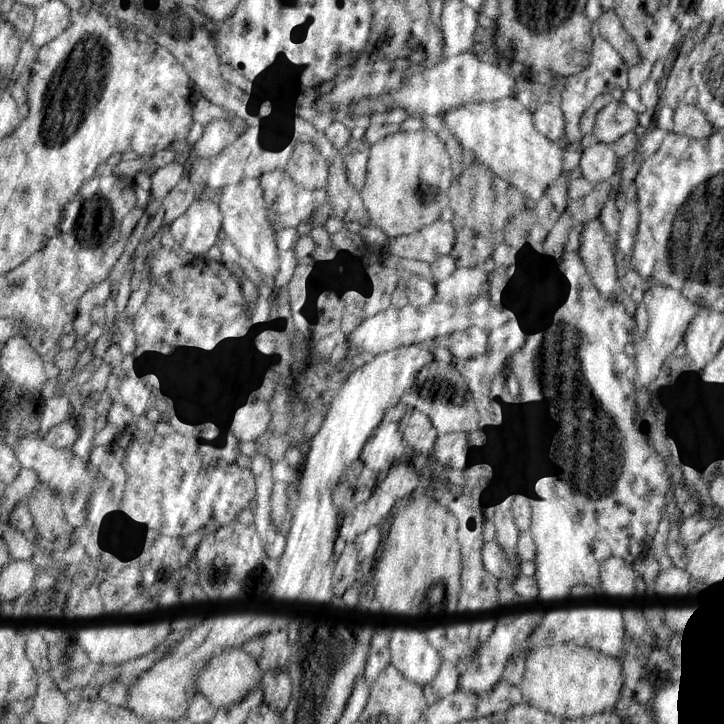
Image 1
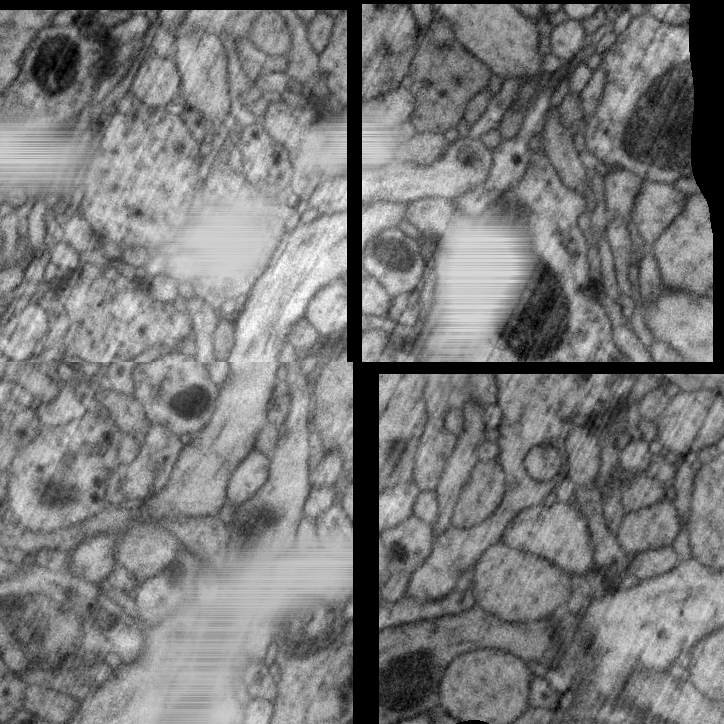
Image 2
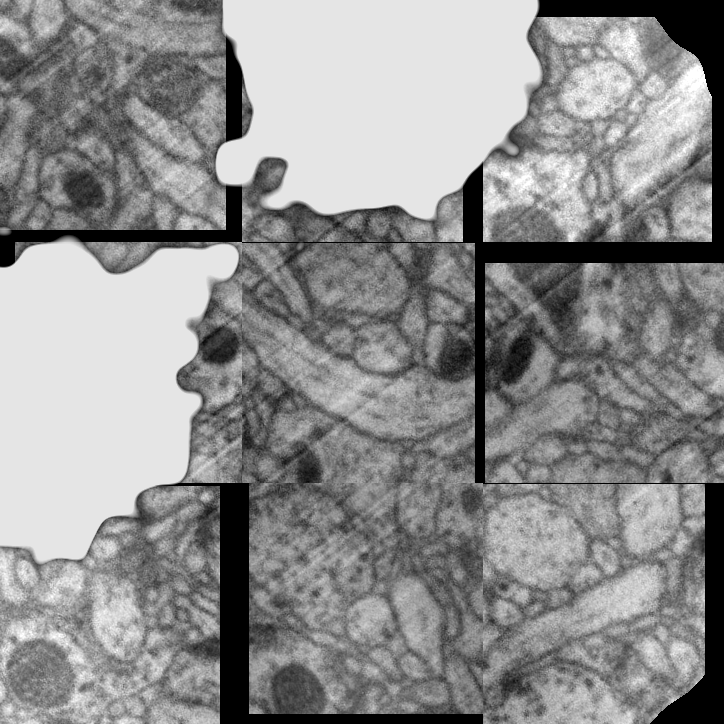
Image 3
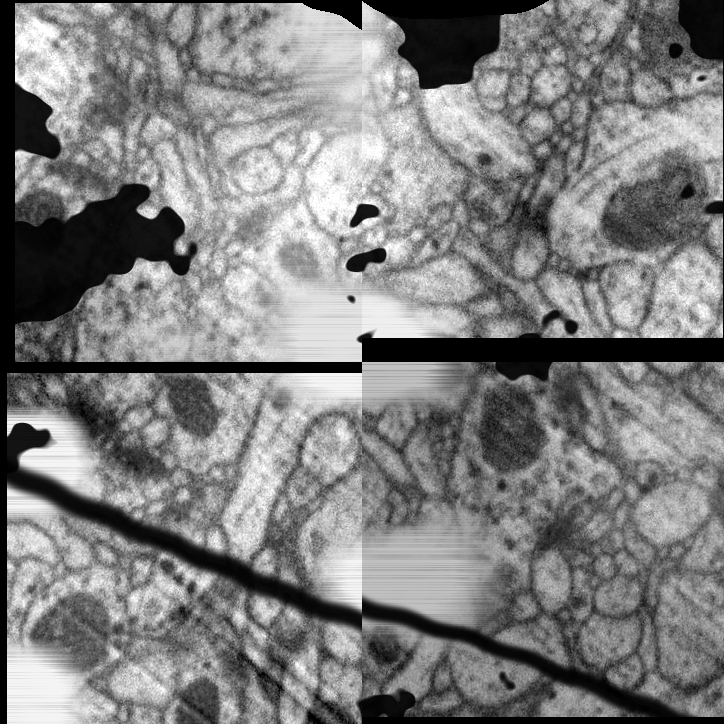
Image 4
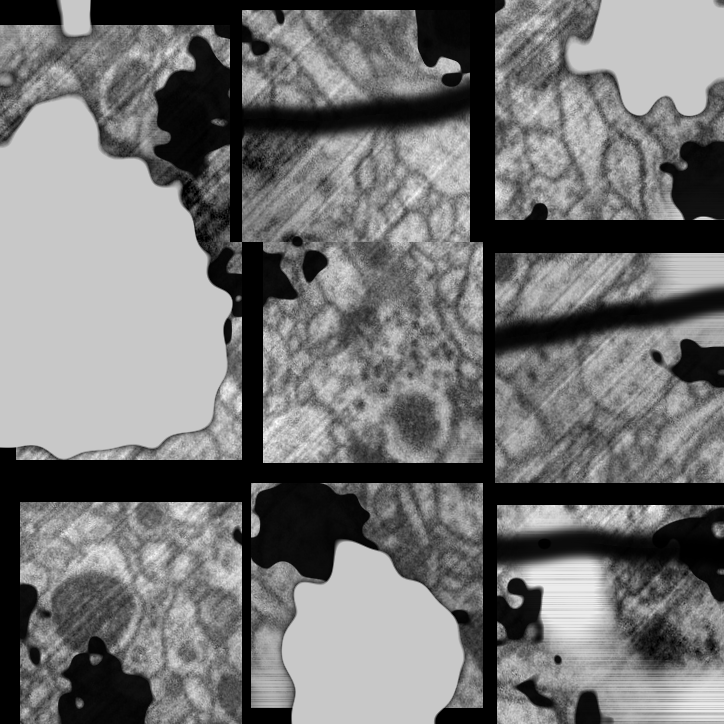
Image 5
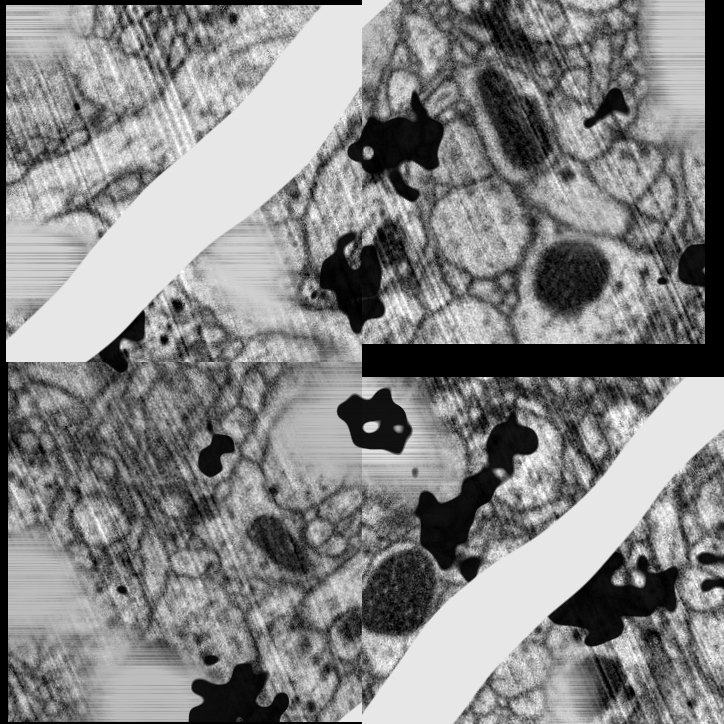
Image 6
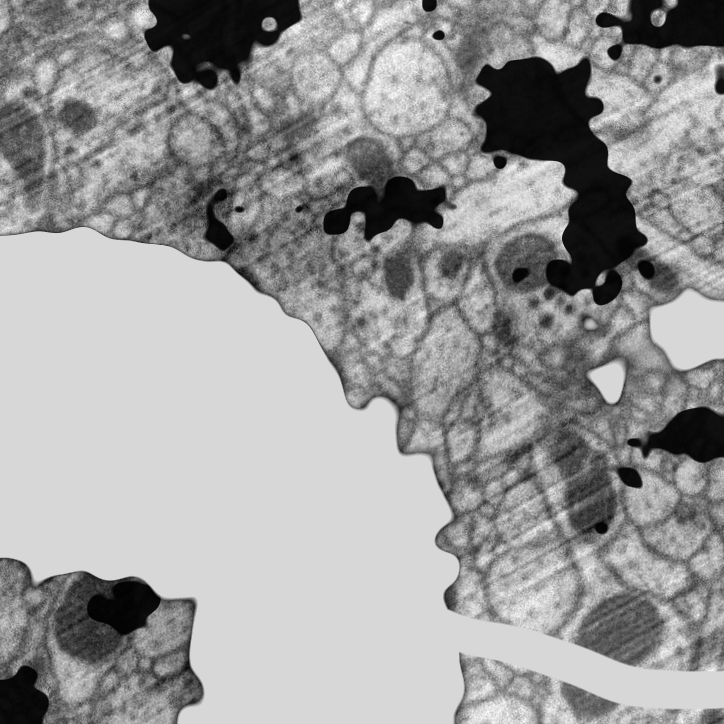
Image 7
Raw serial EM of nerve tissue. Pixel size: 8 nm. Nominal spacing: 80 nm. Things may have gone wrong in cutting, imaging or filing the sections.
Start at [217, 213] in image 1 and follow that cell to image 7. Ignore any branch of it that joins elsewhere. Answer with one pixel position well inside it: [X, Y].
[195, 143]

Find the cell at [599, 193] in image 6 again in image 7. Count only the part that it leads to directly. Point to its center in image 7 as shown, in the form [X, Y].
[626, 555]

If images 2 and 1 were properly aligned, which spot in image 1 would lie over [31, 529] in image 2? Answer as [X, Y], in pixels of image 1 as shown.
[99, 666]

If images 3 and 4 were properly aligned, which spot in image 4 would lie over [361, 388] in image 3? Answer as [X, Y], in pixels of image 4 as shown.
[289, 434]

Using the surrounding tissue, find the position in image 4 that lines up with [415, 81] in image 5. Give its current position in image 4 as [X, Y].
[498, 308]

